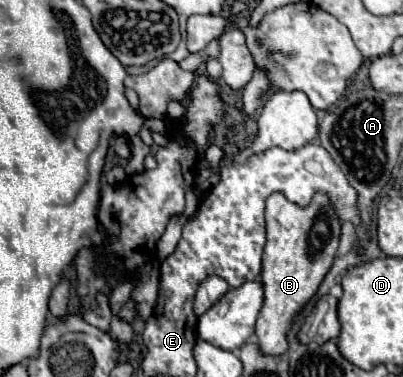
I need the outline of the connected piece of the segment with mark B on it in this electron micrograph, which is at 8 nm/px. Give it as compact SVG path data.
M273 192L267 198L265 220L267 244L263 252L261 274L265 286L265 302L257 318L255 334L263 354L279 356L287 352L285 332L291 326L291 320L317 292L321 280L325 278L335 260L341 222L337 220L337 210L333 208L333 204L329 204L329 196L325 196L325 192L317 192L317 196L313 196L313 200L305 208L285 200L281 192Z

